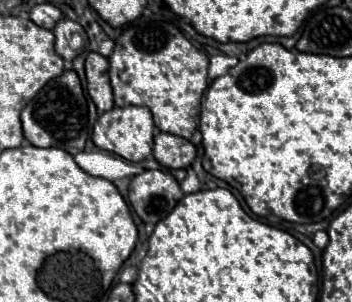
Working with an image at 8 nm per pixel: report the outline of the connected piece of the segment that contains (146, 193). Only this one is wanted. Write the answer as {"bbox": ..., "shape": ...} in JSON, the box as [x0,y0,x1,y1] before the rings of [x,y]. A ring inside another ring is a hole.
{"bbox":[129,170,183,224],"shape":[[[145,170],[131,178],[129,202],[147,224],[157,224],[183,198],[179,182],[163,170]]]}

